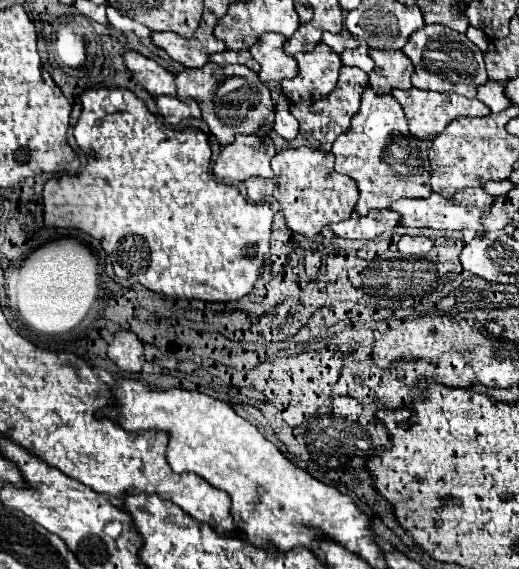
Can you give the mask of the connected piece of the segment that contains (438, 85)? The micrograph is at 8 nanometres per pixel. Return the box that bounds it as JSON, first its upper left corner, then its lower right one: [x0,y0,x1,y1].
[403,25,489,97]

